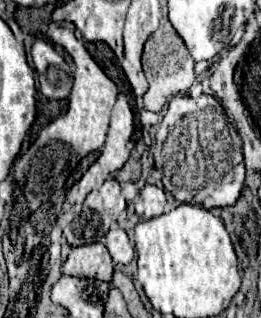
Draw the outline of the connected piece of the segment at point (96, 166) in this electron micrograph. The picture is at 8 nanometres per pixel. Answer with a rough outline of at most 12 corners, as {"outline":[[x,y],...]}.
{"outline":[[119,93],[101,156],[66,194],[83,202],[130,156],[134,112]]}

